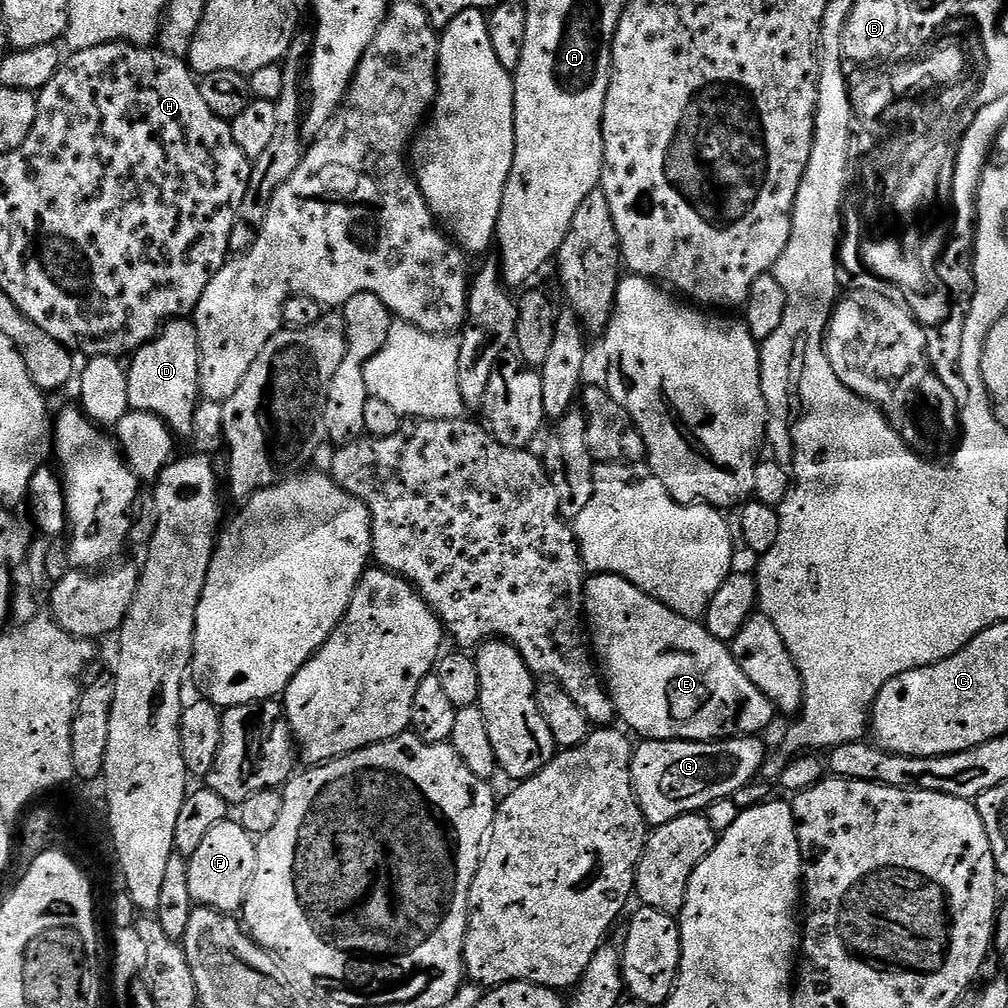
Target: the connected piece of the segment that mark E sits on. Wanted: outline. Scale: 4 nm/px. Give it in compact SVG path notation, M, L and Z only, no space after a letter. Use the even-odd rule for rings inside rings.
M605 572L589 575L584 581L584 615L594 656L602 669L606 687L612 694L617 717L621 721L624 719L634 731L641 732L641 737L650 740L727 740L734 736L756 736L763 728L770 727L772 719L778 716L776 705L772 704L766 694L762 694L762 690L758 690L758 686L754 686L754 682L750 682L750 678L746 678L742 666L738 666L738 662L732 657L731 647L725 641L709 634L699 619L691 620L670 610L650 594L638 590L638 586L634 586L626 578L611 576Z

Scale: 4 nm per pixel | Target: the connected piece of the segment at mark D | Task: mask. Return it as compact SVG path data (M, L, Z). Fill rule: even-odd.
M191 319L170 320L149 344L131 357L128 369L129 409L153 412L167 422L177 437L193 435L194 410L200 394L200 347ZM132 363L132 364L131 364Z

